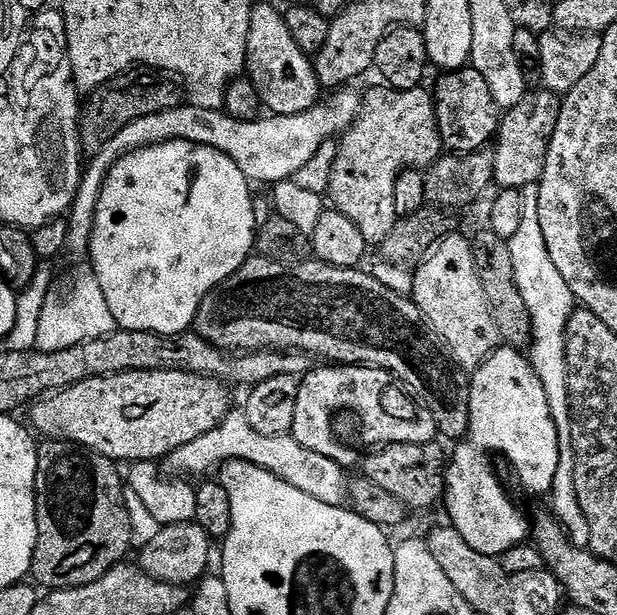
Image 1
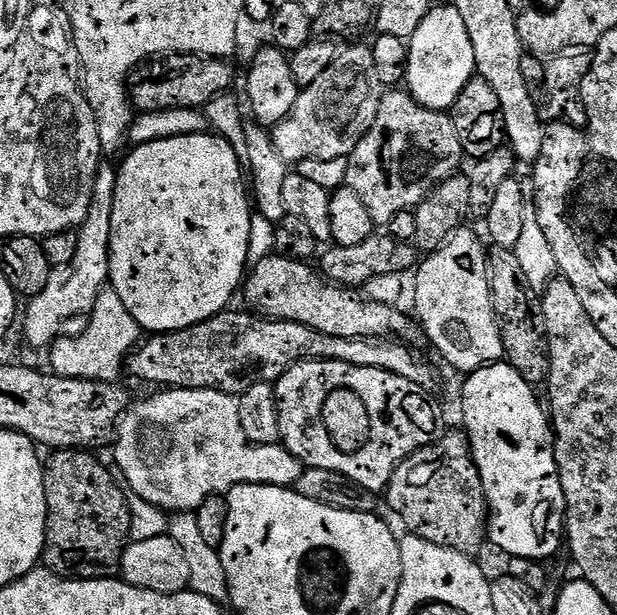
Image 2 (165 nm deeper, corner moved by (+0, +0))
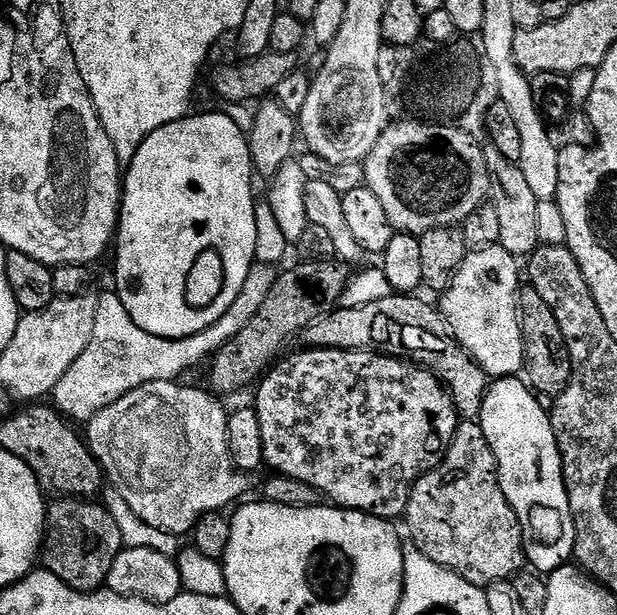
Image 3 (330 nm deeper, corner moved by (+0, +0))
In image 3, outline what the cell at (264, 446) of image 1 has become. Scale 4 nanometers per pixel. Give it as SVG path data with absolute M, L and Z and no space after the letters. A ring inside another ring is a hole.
M170 380L150 382L106 406L86 424L88 447L100 461L105 477L116 483L113 484L115 491L126 498L130 510L134 510L142 522L150 522L150 526L158 526L179 537L191 533L207 512L220 512L227 504L235 505L241 499L239 496L247 490L249 480L237 469L230 454L229 409L224 409L211 391L183 388L182 385Z

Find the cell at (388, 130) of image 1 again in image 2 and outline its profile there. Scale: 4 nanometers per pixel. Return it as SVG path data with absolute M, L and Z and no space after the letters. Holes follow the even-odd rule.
M392 90L385 95L374 126L352 151L351 156L347 157L347 187L352 188L358 198L362 198L362 203L366 205L366 210L370 210L370 218L376 226L386 226L398 214L419 208L436 187L461 171L460 163L465 163L466 160L464 147L451 115L423 108L407 91L396 91L400 90Z

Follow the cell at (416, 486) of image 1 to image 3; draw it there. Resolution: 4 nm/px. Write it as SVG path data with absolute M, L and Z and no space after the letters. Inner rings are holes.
M461 419L459 423L457 423L452 445L448 448L448 453L444 456L442 463L416 481L416 484L412 488L410 498L408 499L406 521L407 520L408 528L412 531L411 539L418 546L418 550L422 550L422 554L426 554L426 558L438 562L438 566L446 566L454 574L466 578L466 582L470 582L474 586L487 589L489 584L497 584L503 580L512 580L517 574L525 571L526 557L524 555L524 531L518 522L518 514L514 514L510 502L506 502L506 494L502 494L502 486L500 485L498 474L496 473L494 450L490 450L490 442L486 442L486 434L482 434L482 426L476 420Z

